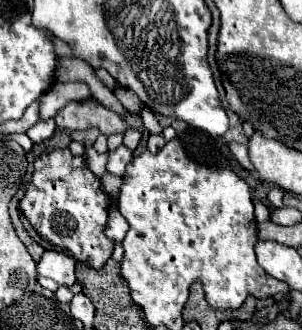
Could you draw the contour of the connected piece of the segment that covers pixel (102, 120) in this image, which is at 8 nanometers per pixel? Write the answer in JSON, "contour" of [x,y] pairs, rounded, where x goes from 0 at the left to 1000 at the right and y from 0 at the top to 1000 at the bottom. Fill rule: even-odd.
{"contour":[[[315,300],[228,306],[209,330],[189,336],[182,373],[189,373],[189,385],[209,385],[222,397],[328,385],[334,403],[354,409],[354,415],[374,409],[374,403],[407,409],[427,391],[421,367],[394,342],[341,324]]]}

